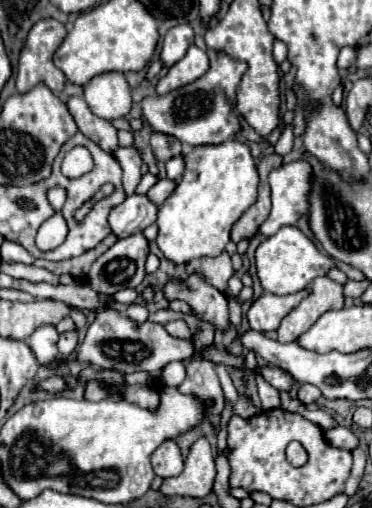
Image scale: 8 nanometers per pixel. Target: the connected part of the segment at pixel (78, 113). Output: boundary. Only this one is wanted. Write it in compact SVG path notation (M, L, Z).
M70 97L68 109L70 109L80 133L84 133L96 145L100 145L100 149L112 153L112 151L116 151L116 147L120 147L118 145L118 129L110 121L96 117L90 111L88 103L84 103L84 97Z

